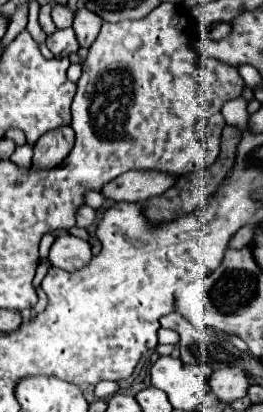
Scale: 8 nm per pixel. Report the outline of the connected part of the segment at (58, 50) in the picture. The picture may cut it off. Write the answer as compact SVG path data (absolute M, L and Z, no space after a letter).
M63 29L63 31L57 31L57 33L49 35L47 37L47 47L51 49L51 53L55 57L59 57L65 51L67 51L67 55L79 51L79 43L77 43L77 37L75 37L73 29Z

